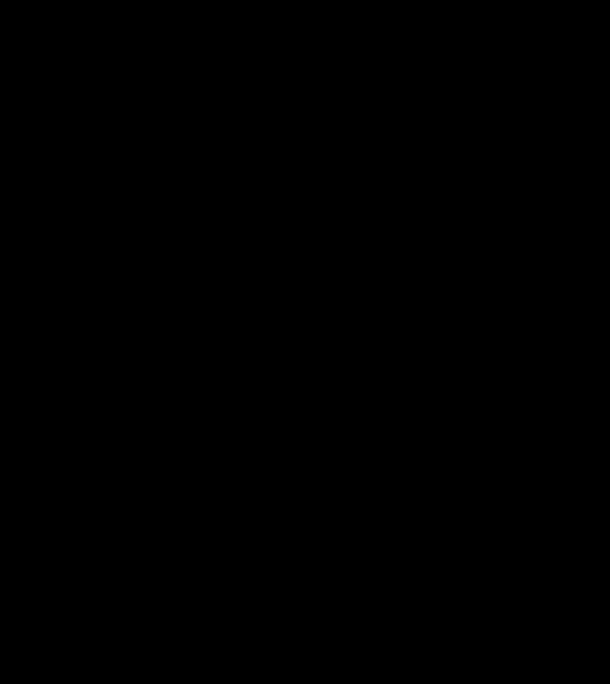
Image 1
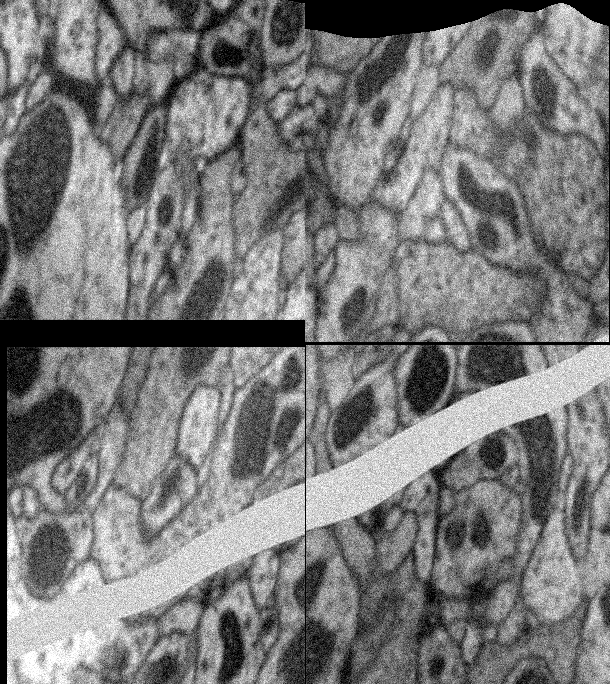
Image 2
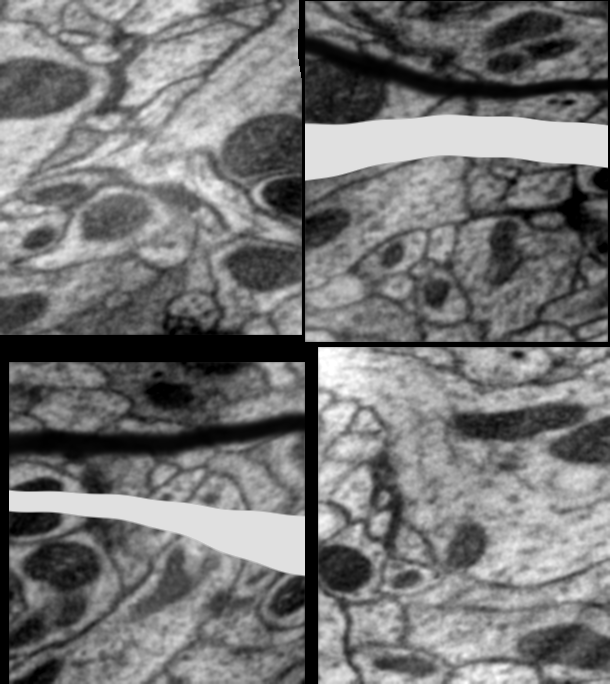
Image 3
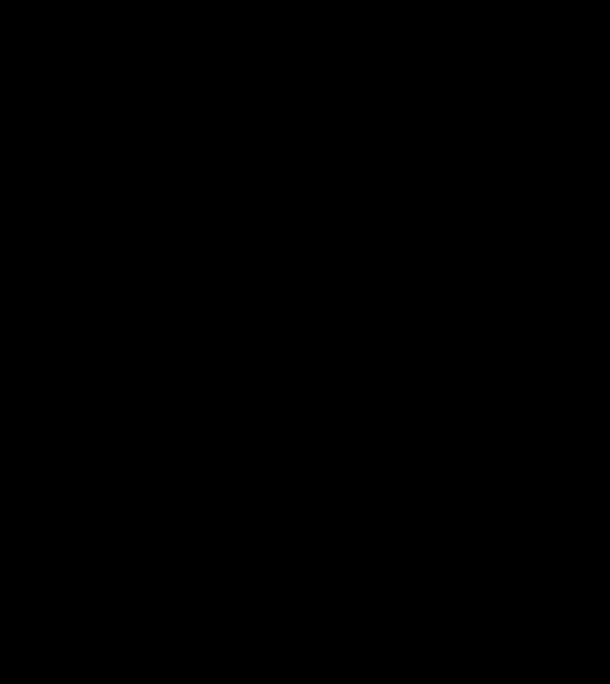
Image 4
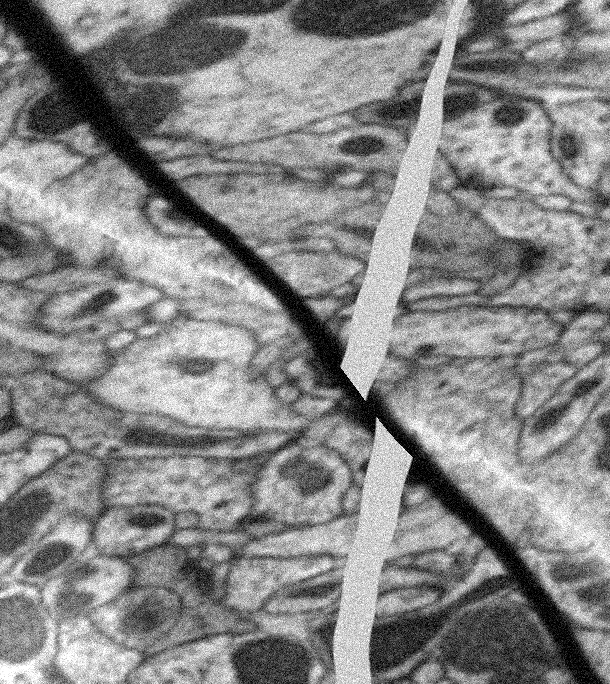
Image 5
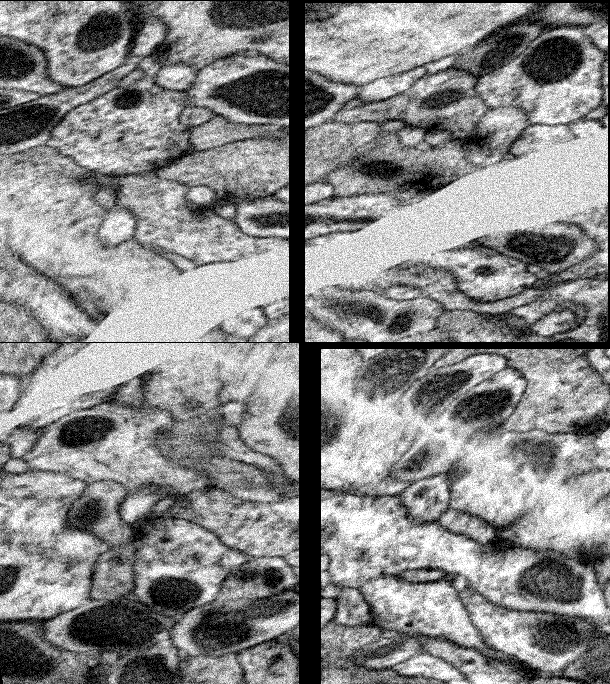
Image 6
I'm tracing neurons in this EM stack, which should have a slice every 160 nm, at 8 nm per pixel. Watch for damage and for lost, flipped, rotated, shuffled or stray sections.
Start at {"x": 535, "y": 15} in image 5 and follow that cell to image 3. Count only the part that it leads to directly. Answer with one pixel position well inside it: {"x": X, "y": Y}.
{"x": 158, "y": 110}

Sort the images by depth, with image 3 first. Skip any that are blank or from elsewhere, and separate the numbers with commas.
3, 2, 5, 6

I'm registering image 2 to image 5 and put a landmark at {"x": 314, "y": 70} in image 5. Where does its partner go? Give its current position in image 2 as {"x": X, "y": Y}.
{"x": 78, "y": 223}

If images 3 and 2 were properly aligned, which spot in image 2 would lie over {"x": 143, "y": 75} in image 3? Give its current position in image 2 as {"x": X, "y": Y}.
{"x": 75, "y": 78}

